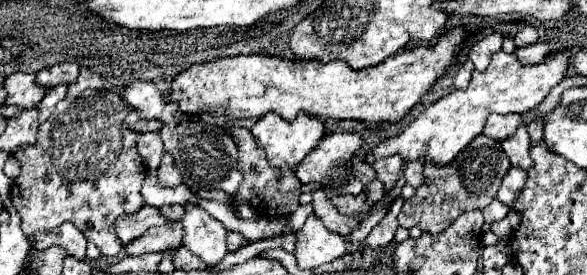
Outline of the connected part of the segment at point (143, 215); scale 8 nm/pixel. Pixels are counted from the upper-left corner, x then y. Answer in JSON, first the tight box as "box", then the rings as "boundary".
{"box":[116,205,166,245],"boundary":[[[144,205],[140,211],[136,213],[126,213],[126,215],[120,215],[116,219],[116,233],[118,233],[118,239],[128,245],[130,241],[134,241],[136,237],[140,237],[148,227],[154,227],[154,225],[164,225],[166,219],[160,215],[158,209],[150,207],[150,205]]]}

